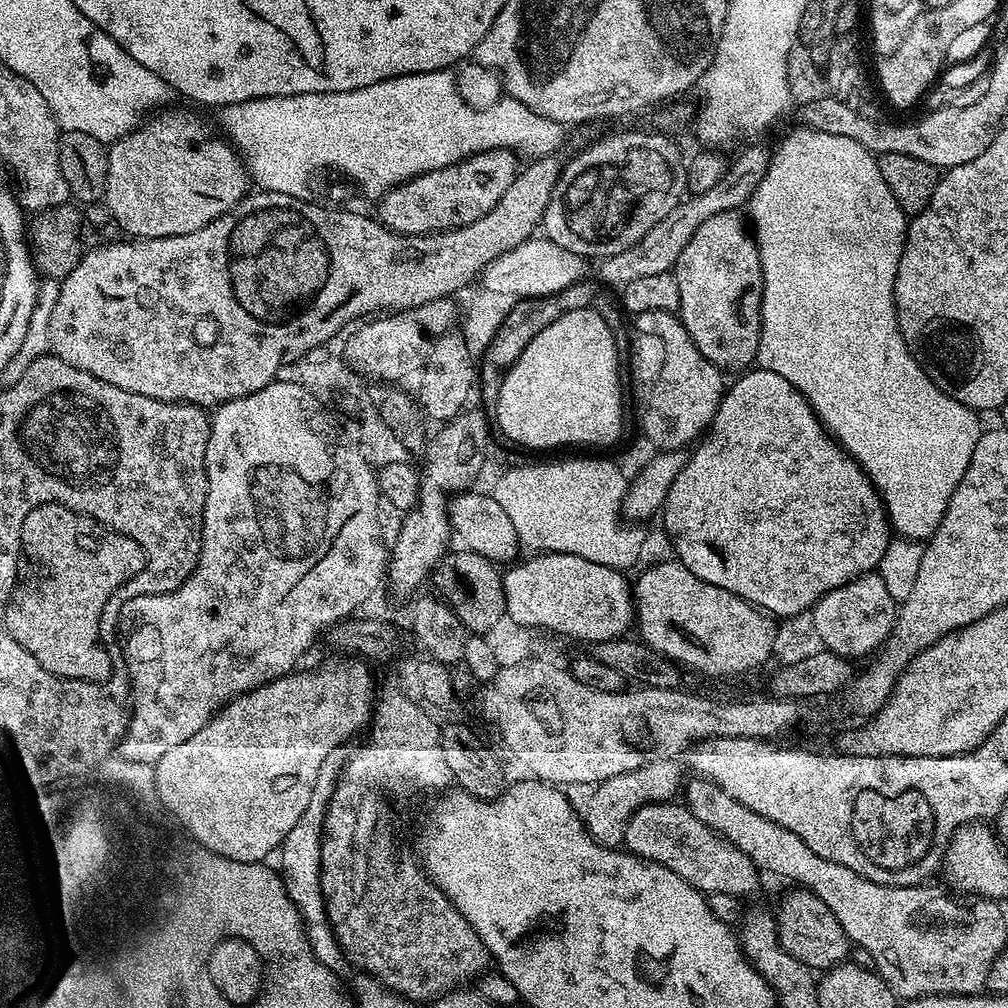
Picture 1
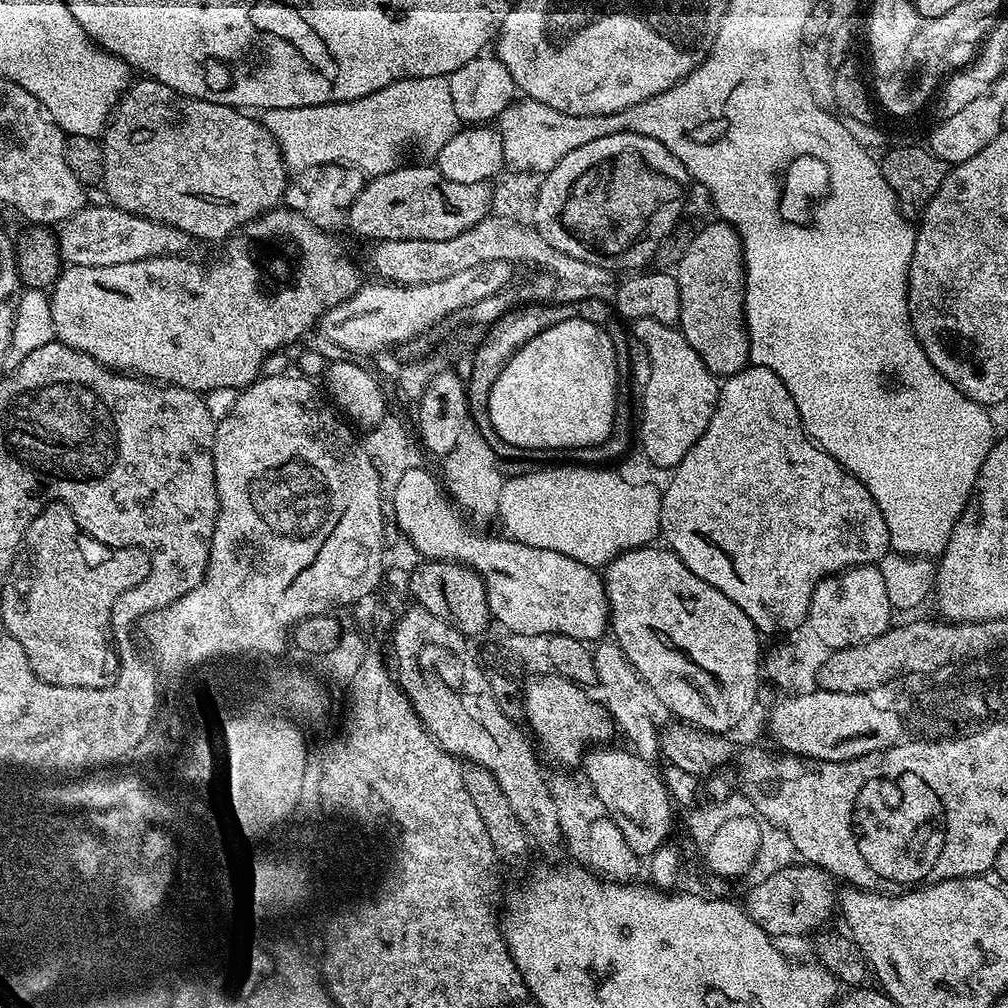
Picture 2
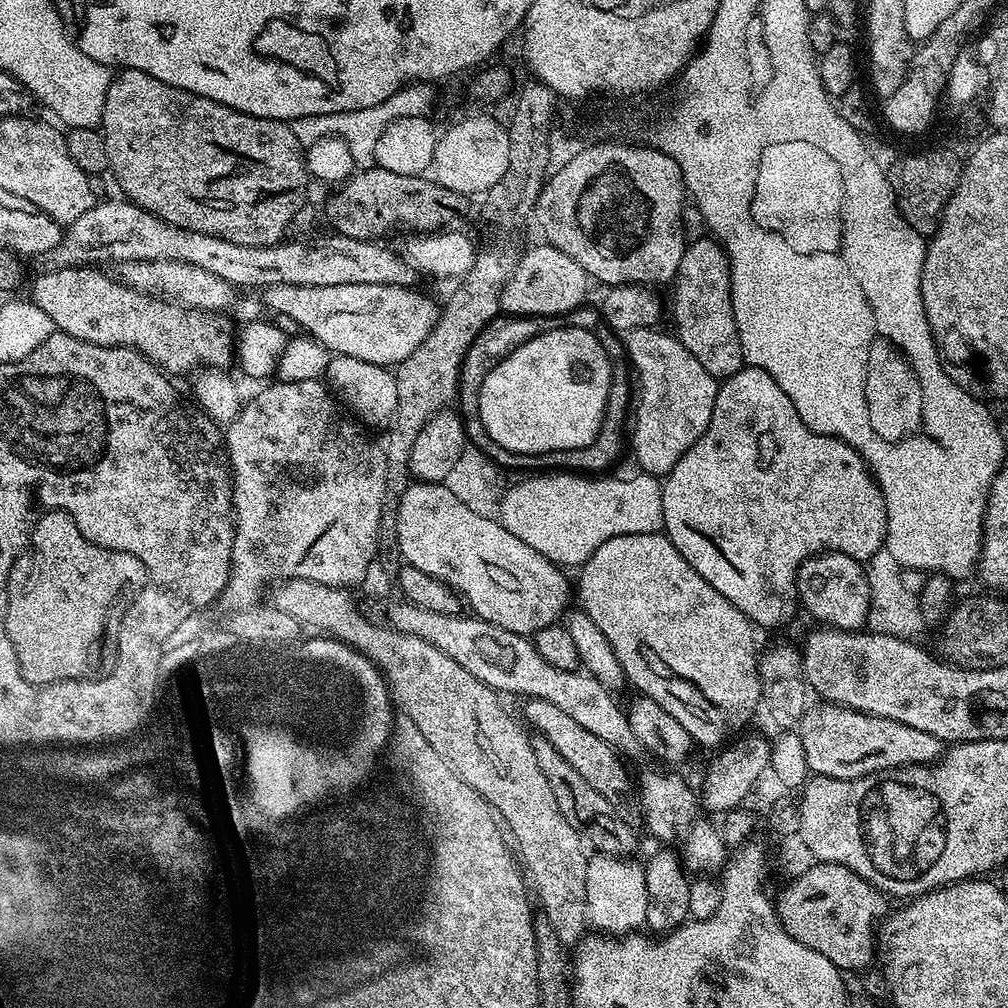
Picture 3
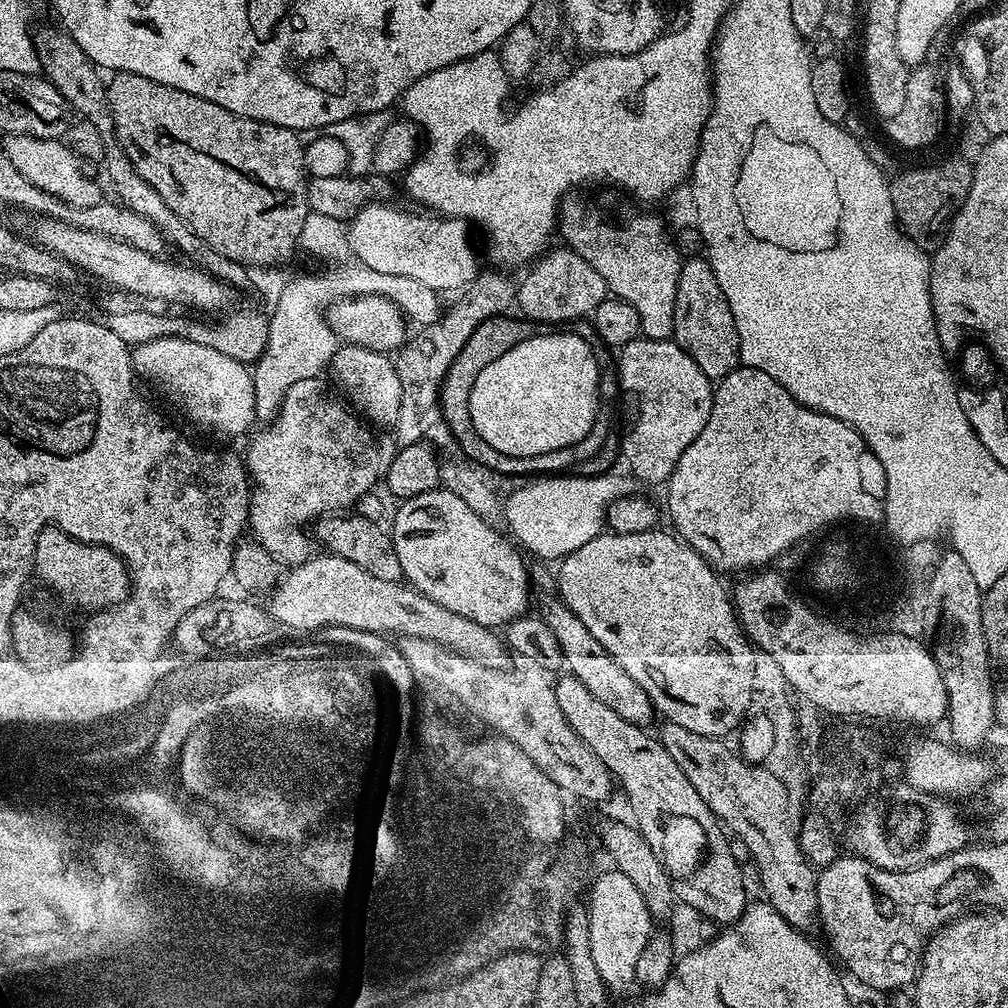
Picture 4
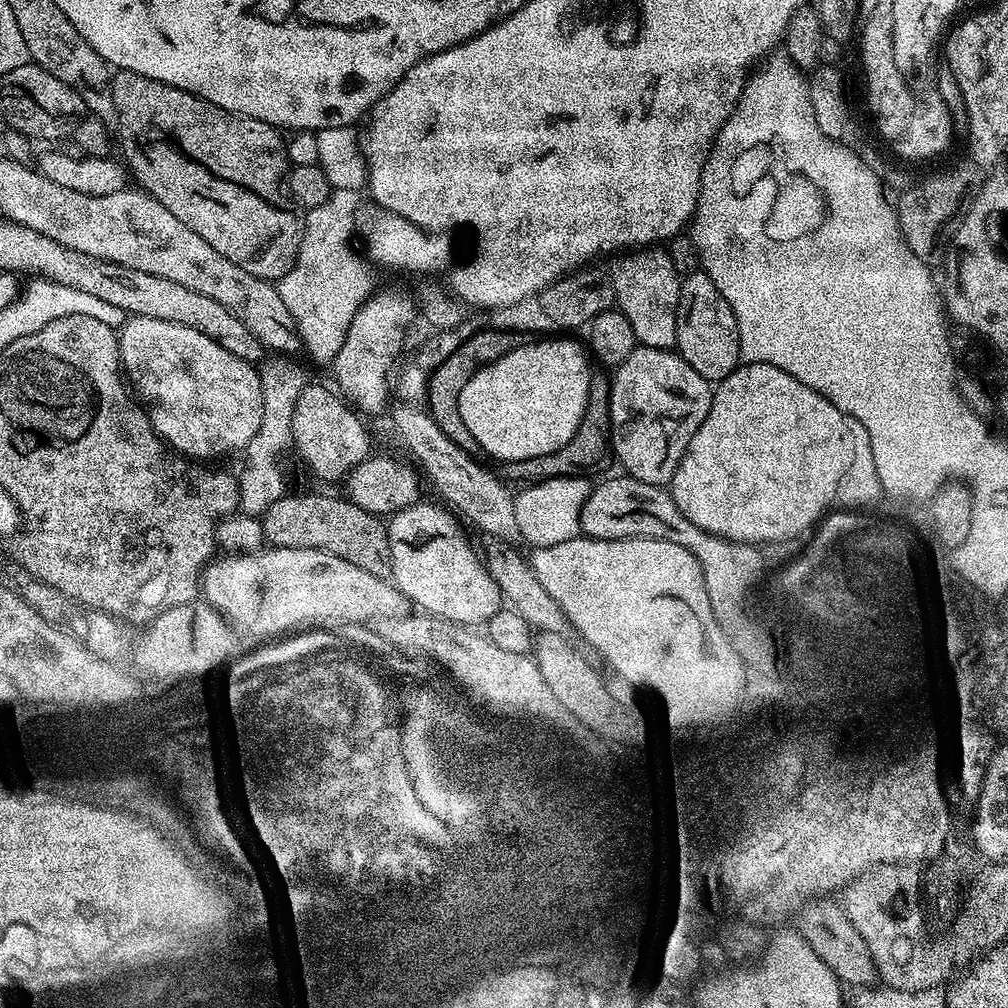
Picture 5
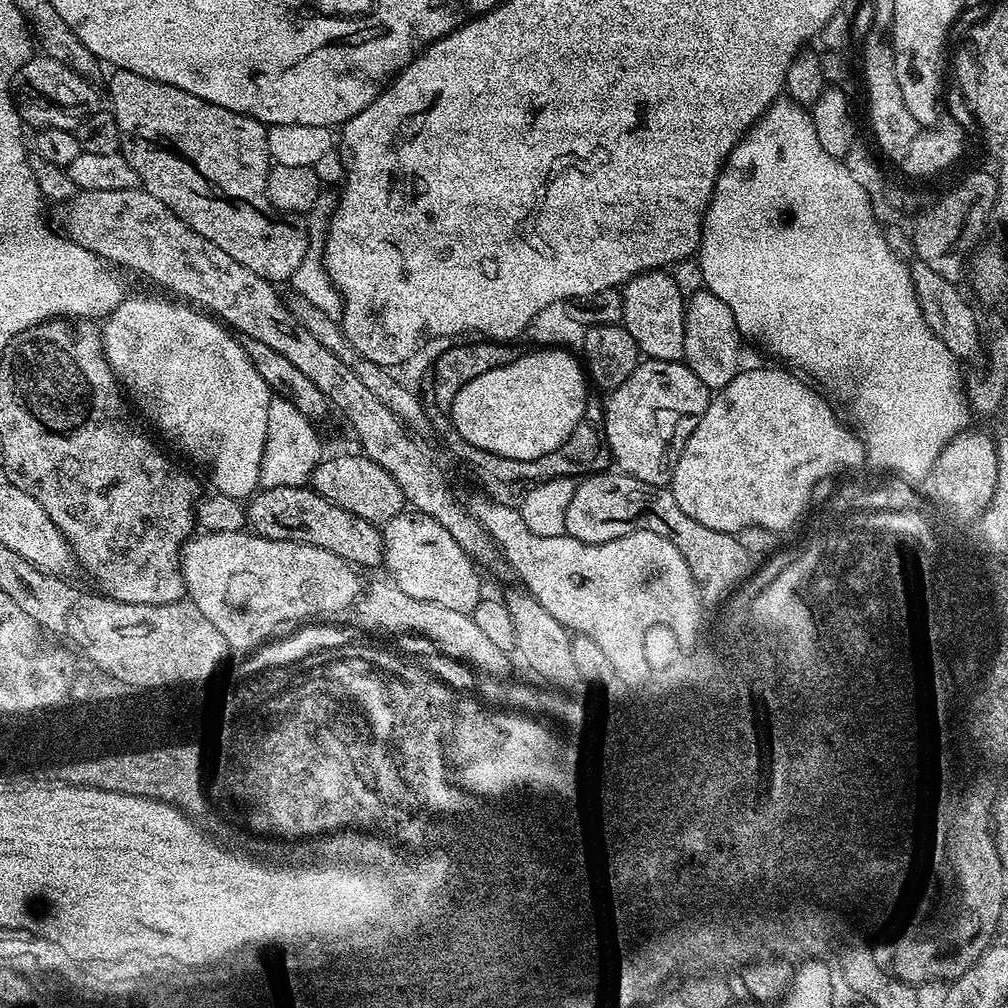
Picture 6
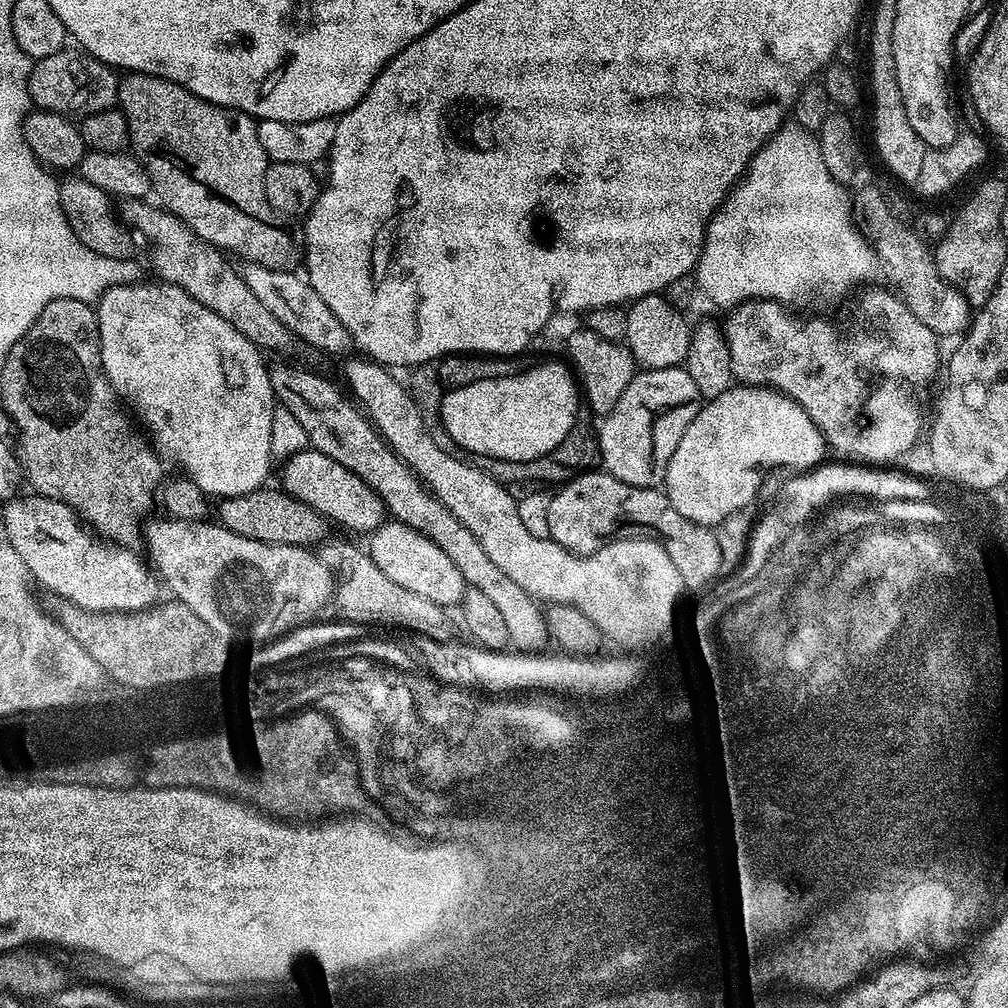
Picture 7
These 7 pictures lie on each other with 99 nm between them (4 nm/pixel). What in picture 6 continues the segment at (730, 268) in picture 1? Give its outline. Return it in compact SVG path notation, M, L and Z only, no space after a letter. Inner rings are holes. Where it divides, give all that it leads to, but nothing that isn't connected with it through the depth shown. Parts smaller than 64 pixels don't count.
M701 290L687 297L684 309L686 322L686 338L684 339L683 363L688 365L694 374L709 390L719 390L726 387L741 371L740 340L742 334L734 322L734 314L718 294Z

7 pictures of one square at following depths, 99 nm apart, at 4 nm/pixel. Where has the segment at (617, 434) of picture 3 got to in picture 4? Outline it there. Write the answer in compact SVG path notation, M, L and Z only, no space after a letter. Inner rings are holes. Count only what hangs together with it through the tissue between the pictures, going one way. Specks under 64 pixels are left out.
M482 322L474 330L470 338L467 339L462 350L455 355L454 362L445 374L444 381L440 390L440 419L443 427L448 427L450 435L456 439L456 444L460 447L460 452L465 461L471 462L477 469L485 473L497 472L500 476L524 476L520 478L540 478L545 474L564 474L575 464L584 464L587 460L592 460L604 448L604 443L608 440L608 431L611 430L612 424L604 417L604 414L597 415L592 424L592 428L577 444L571 444L558 450L550 450L541 456L511 456L502 454L502 450L494 450L478 430L474 430L474 422L470 418L470 390L474 390L474 382L478 379L478 374L490 366L488 360L494 362L496 356L488 356L488 324Z

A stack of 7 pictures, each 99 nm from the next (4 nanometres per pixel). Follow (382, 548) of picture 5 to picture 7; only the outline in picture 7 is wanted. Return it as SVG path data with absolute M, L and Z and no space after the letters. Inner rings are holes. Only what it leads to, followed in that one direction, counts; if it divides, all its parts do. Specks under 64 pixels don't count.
M265 486L255 488L250 494L223 497L217 503L220 504L217 508L215 505L215 519L234 534L242 534L242 538L250 538L258 542L301 546L319 545L329 535L329 533L327 534L328 528L330 529L329 521L325 520L323 516L319 516L304 502L295 500L289 492L285 492L279 487L276 488Z

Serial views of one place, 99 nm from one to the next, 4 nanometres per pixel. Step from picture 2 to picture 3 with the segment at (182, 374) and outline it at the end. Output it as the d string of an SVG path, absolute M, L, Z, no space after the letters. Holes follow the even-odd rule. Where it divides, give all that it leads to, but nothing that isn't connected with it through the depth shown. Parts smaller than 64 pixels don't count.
M96 266L87 267L72 267L64 269L56 269L53 273L46 273L44 275L37 275L35 277L36 285L32 288L31 299L40 308L49 315L49 318L53 322L55 331L65 332L70 334L74 338L82 338L82 342L90 342L91 344L97 344L98 346L110 346L111 348L133 348L138 350L153 364L159 366L165 373L173 374L172 372L189 372L189 374L195 373L197 370L206 368L219 368L221 370L227 369L228 363L233 363L234 360L234 328L232 330L232 324L227 320L227 315L220 312L204 312L202 309L190 308L181 306L176 302L169 302L167 299L150 296L146 293L139 292L136 289L132 289L117 278L115 275L107 276L104 272L99 272L101 269Z

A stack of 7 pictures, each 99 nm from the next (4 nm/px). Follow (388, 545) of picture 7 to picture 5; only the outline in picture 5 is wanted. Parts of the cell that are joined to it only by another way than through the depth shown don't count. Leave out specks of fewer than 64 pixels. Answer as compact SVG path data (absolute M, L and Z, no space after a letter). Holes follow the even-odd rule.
M412 504L387 521L392 559L391 579L405 601L412 603L413 600L417 604L415 607L425 613L469 626L487 625L488 619L502 607L500 588L485 568L485 562L478 555L477 549L472 549L467 534L460 529L461 521L447 507L436 504Z

